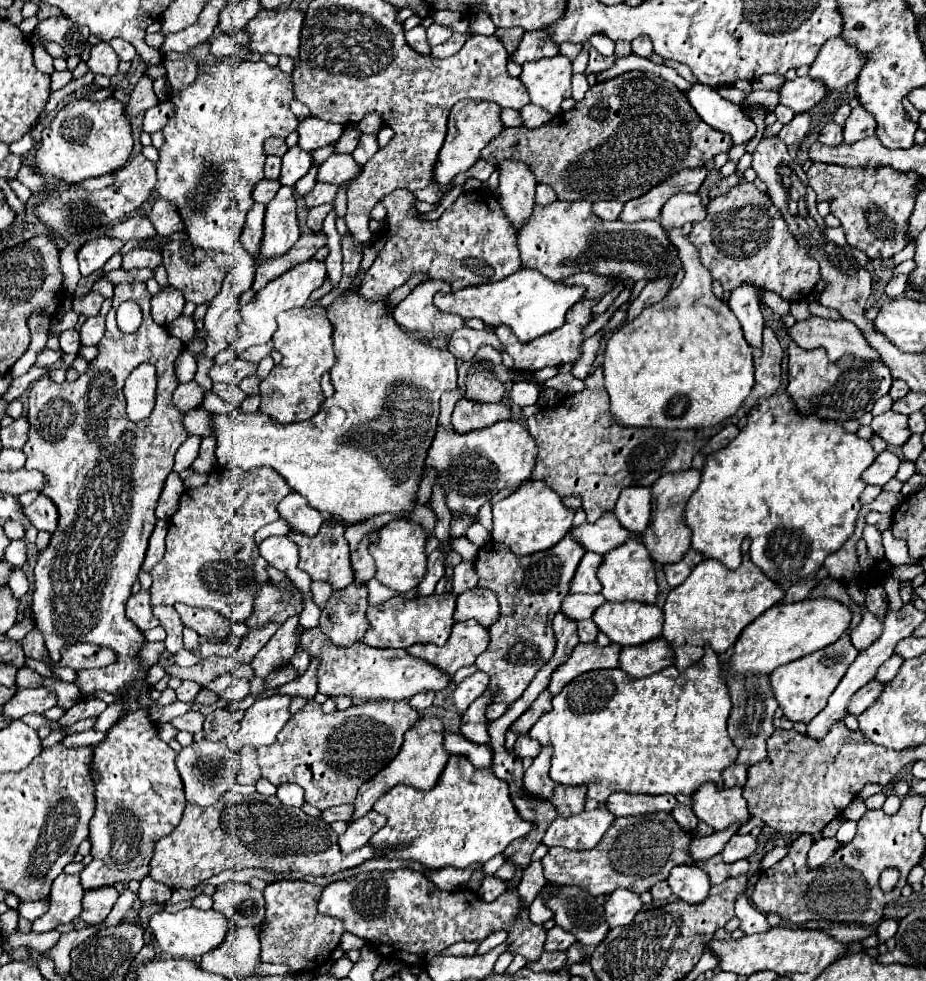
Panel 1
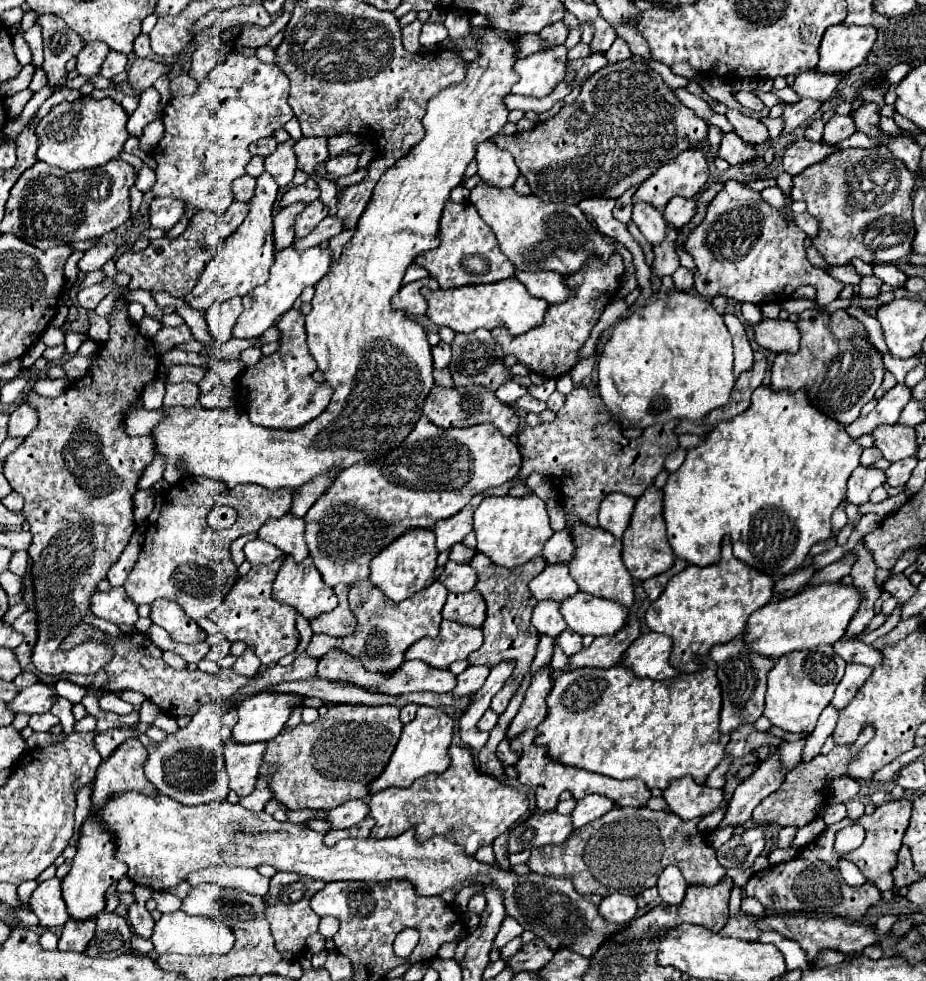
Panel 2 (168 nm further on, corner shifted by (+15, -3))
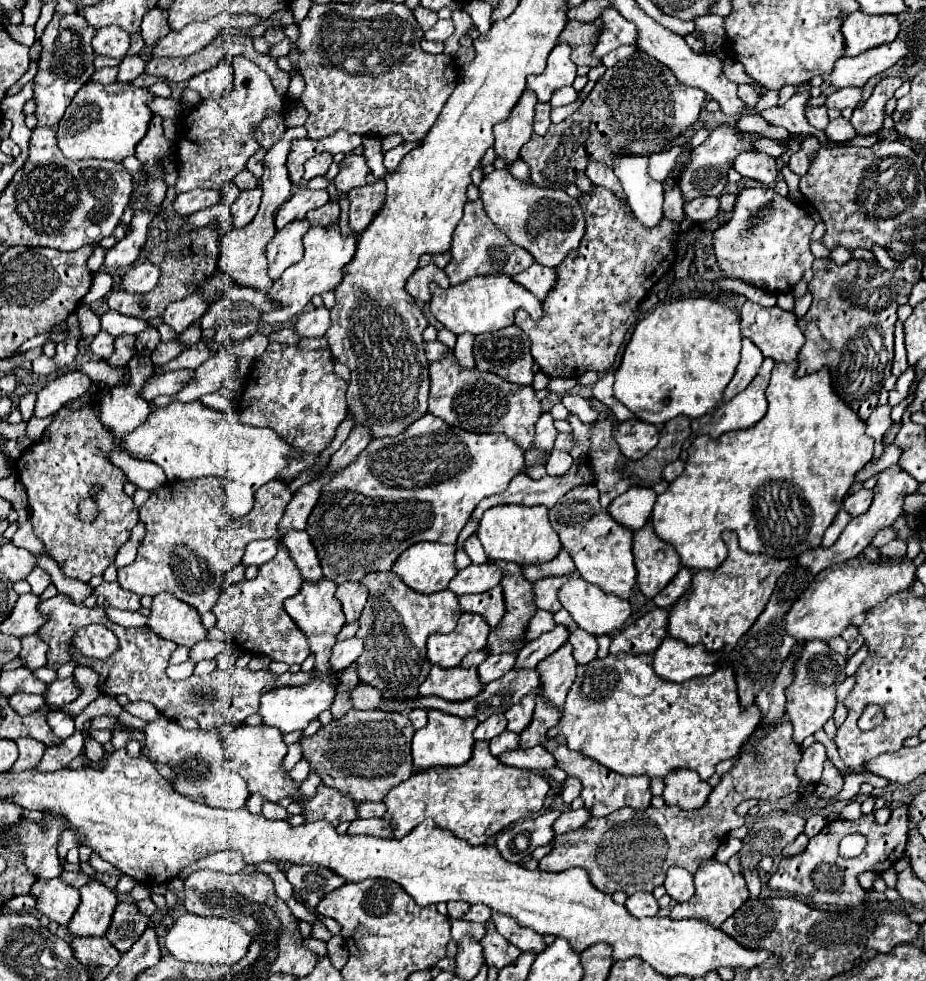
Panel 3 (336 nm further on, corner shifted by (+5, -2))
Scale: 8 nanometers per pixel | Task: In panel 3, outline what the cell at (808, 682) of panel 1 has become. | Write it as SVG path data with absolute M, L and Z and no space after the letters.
M810 640L804 646L802 658L798 660L794 672L794 682L790 684L790 690L786 690L786 712L794 724L794 742L798 746L806 736L812 736L814 732L822 730L824 722L832 718L832 712L836 708L836 686L846 678L844 668L846 658L834 654L822 640Z

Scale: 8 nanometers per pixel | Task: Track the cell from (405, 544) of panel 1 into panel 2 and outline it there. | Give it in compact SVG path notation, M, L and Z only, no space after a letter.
M408 529L404 535L396 537L370 561L370 581L374 587L382 589L392 601L404 601L416 591L428 587L434 577L438 551L434 547L434 533L428 529Z

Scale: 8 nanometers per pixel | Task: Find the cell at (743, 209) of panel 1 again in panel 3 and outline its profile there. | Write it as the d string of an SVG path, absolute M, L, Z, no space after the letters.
M768 186L744 188L740 196L736 198L732 218L714 232L714 252L718 258L718 266L728 276L742 278L770 294L790 292L792 286L802 278L804 270L808 270L814 262L814 256L810 252L810 234L814 226L816 222L810 218L810 214L800 204L792 202L790 198L780 196L774 188L768 188Z

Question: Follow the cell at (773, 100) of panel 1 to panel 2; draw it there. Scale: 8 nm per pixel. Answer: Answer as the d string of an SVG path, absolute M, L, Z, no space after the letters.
M800 99L796 103L778 103L784 113L782 113L782 119L784 119L784 129L782 129L782 135L788 135L792 133L794 129L798 129L802 123L806 123L818 109L820 109L820 101L814 101L814 99Z

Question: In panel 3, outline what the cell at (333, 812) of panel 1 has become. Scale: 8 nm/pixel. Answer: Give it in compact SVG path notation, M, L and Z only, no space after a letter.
M364 802L358 804L358 816L360 818L382 818L386 812L384 802Z

